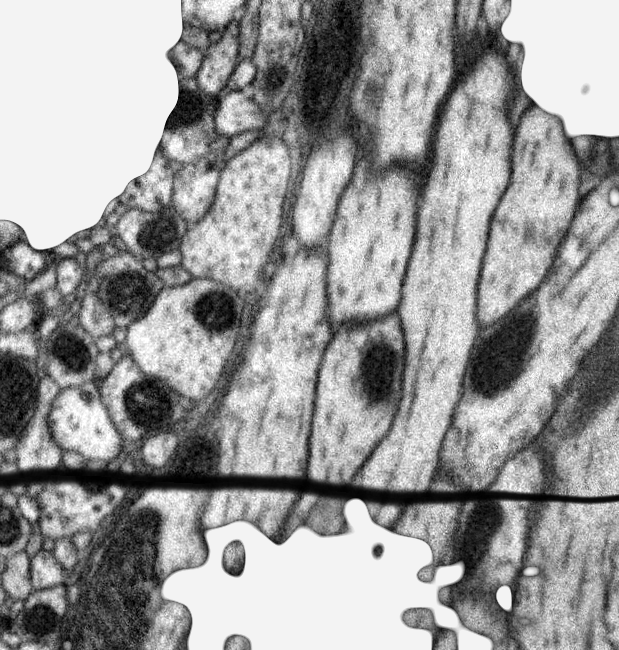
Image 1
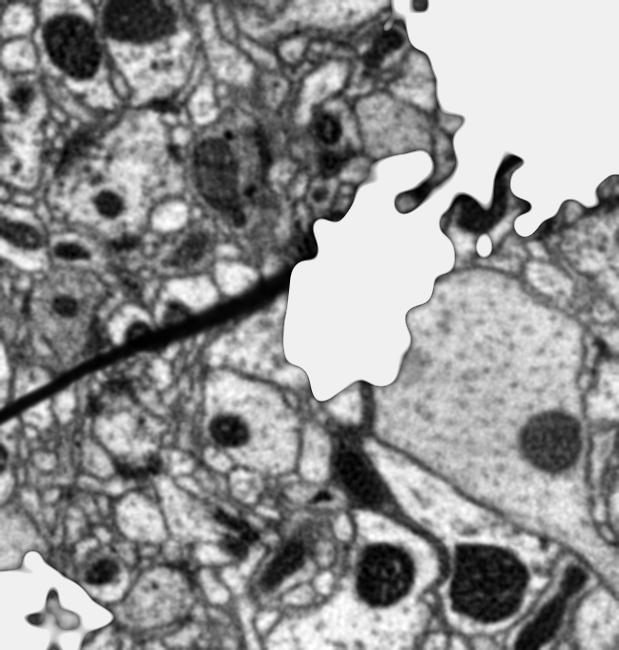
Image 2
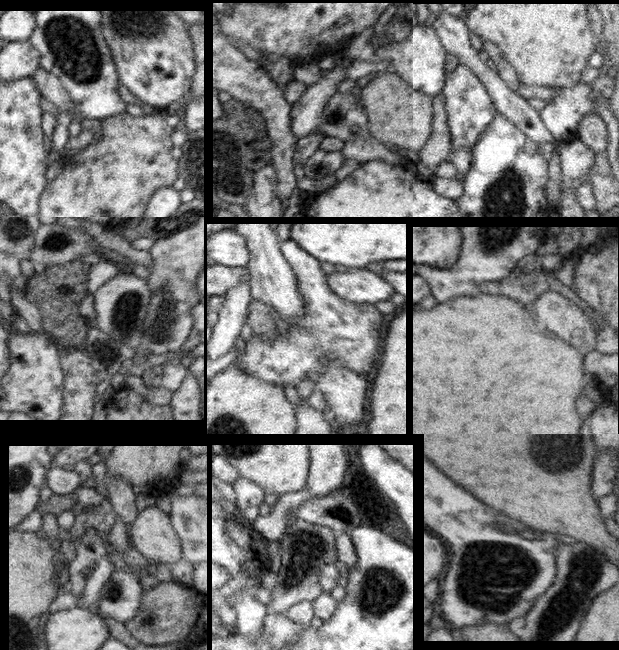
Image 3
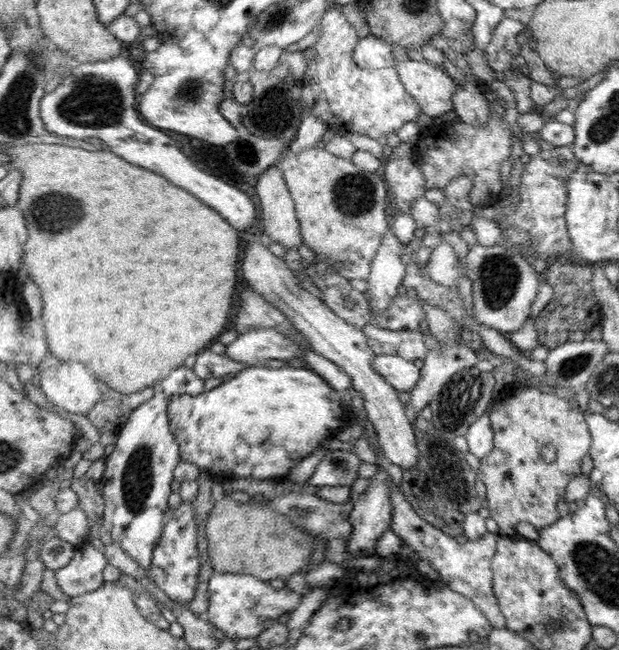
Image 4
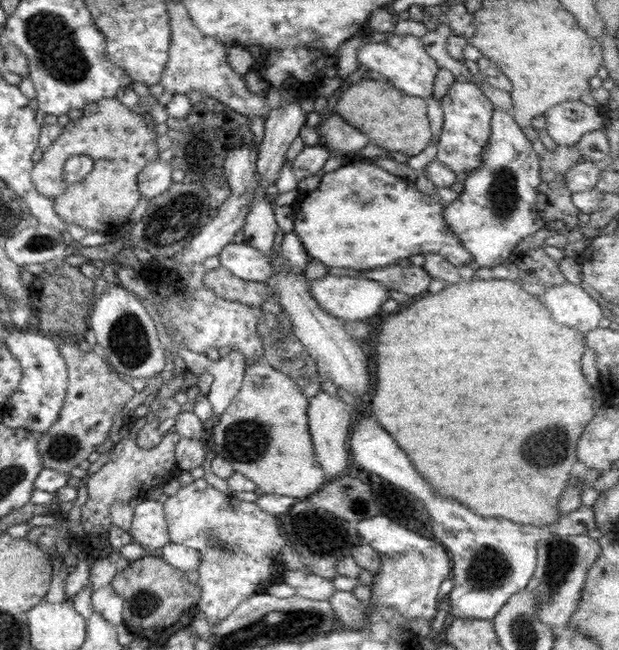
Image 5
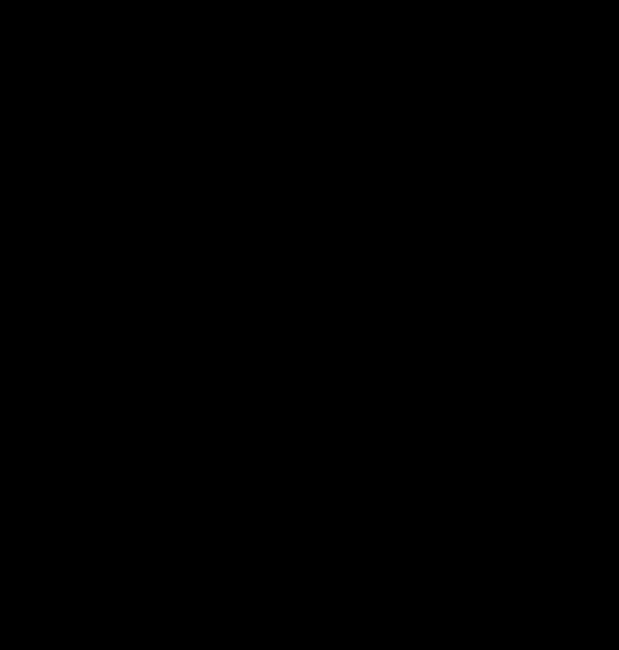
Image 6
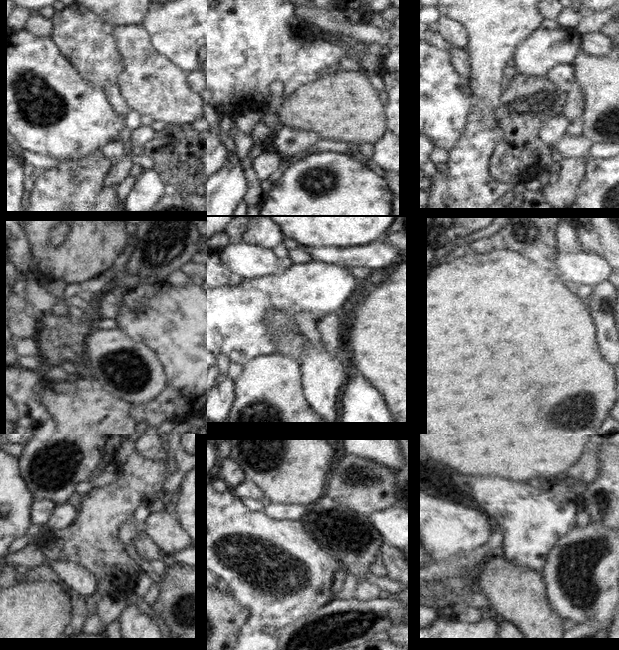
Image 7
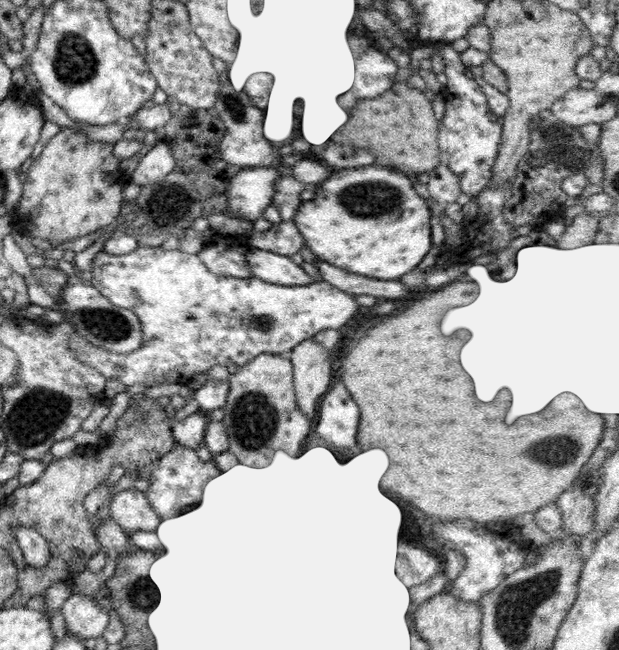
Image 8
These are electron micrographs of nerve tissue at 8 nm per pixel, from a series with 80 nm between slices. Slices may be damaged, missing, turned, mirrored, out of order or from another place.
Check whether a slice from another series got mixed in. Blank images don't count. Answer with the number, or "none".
1

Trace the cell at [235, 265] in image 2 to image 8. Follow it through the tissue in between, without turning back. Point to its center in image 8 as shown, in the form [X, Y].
[276, 269]

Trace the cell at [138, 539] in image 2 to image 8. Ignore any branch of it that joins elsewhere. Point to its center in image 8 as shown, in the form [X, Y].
[128, 508]

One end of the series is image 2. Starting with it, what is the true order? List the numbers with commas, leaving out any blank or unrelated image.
2, 3, 4, 5, 7, 8

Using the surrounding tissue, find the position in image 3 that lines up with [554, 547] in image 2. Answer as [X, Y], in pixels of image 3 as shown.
[568, 544]

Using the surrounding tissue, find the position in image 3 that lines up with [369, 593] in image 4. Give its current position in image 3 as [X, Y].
[321, 48]

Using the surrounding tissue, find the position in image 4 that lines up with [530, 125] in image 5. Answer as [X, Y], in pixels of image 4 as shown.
[117, 566]

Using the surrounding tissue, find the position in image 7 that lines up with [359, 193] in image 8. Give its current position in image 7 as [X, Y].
[311, 175]

